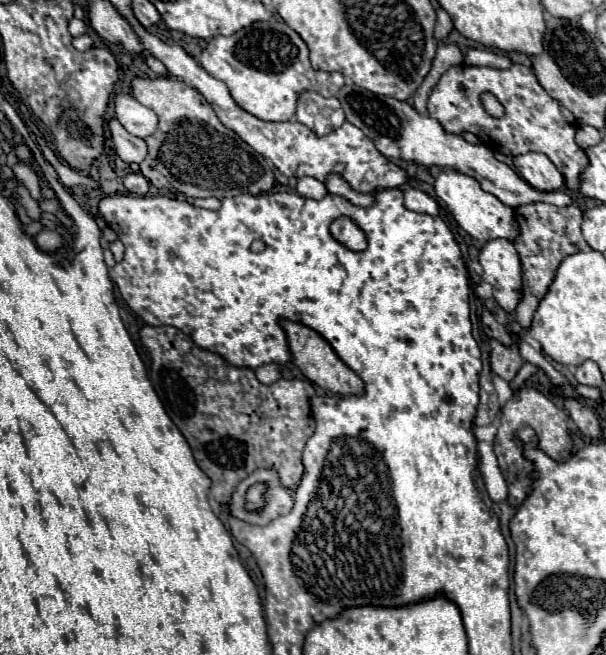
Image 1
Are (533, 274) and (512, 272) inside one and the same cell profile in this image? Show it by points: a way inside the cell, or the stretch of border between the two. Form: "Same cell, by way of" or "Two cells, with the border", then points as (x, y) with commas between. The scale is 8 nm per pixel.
Two cells, with the border (512, 316), (516, 313), (518, 304), (520, 304), (523, 288), (522, 265), (520, 255), (517, 253), (514, 243)

